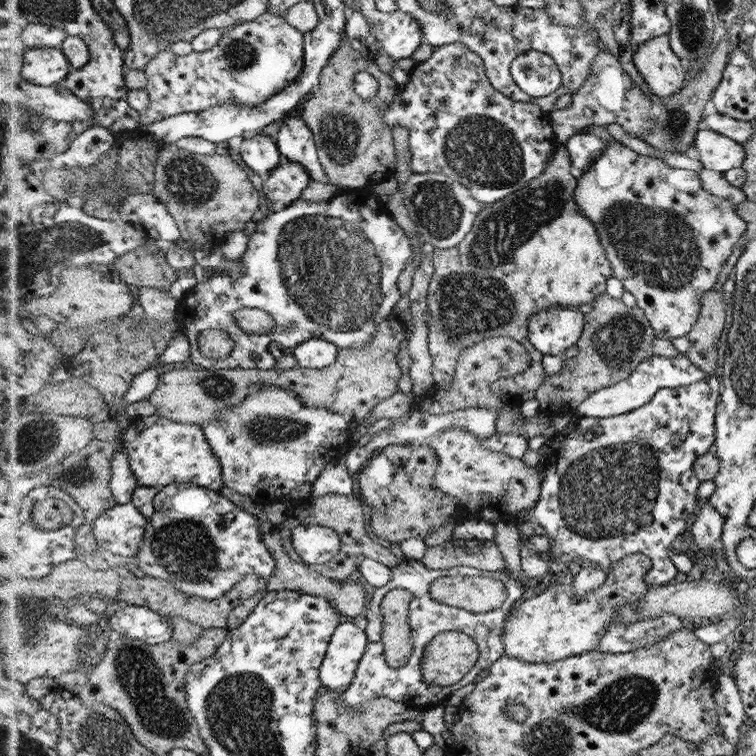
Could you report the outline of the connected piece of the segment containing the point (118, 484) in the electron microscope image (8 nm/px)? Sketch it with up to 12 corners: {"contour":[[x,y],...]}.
{"contour":[[118,451],[113,461],[112,490],[119,504],[132,503],[142,484],[131,458]]}

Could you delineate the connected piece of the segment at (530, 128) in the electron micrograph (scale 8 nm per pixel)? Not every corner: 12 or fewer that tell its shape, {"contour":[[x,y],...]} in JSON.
{"contour":[[461,42],[416,63],[383,119],[414,173],[490,205],[547,170],[550,115]]}

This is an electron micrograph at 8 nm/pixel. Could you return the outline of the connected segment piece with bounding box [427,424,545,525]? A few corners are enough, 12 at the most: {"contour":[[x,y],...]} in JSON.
{"contour":[[452,424],[435,487],[493,525],[538,504],[545,472]]}

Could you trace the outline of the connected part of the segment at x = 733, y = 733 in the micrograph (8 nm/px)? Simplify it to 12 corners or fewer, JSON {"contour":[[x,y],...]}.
{"contour":[[718,675],[722,735],[737,750],[746,714],[734,678]]}

